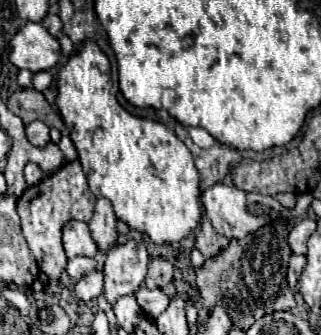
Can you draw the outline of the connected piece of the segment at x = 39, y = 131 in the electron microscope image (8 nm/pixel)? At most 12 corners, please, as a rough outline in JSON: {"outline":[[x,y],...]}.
{"outline":[[42,121],[26,127],[26,137],[36,147],[50,143],[50,131]]}

